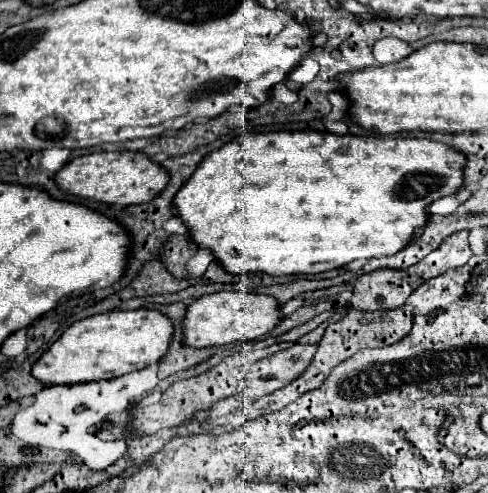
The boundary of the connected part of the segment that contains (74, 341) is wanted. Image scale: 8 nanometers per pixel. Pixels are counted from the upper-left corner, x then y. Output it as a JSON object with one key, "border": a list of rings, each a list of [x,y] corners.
{"border":[[[113,310],[73,322],[33,364],[31,374],[43,384],[109,380],[157,364],[171,342],[173,324],[157,310]]]}

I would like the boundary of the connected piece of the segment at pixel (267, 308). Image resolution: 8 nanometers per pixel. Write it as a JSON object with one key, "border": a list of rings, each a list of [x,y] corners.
{"border":[[[215,292],[197,298],[187,306],[183,316],[183,340],[187,346],[223,346],[237,340],[255,340],[267,334],[281,322],[279,304],[271,296],[247,294],[247,292]]]}

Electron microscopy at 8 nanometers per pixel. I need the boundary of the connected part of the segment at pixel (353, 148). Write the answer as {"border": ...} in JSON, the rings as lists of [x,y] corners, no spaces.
{"border":[[[277,130],[267,134],[243,134],[221,148],[211,150],[203,162],[199,162],[195,174],[187,178],[187,182],[179,188],[173,198],[173,206],[177,216],[189,230],[189,238],[197,244],[197,248],[209,250],[215,260],[229,274],[269,274],[269,276],[289,276],[289,274],[319,274],[327,270],[341,268],[359,258],[375,258],[397,254],[415,234],[417,226],[427,224],[427,206],[443,196],[455,194],[463,186],[463,166],[465,156],[459,150],[449,148],[441,142],[431,140],[415,140],[415,138],[357,138],[357,136],[337,136],[329,132],[315,130]]]}

